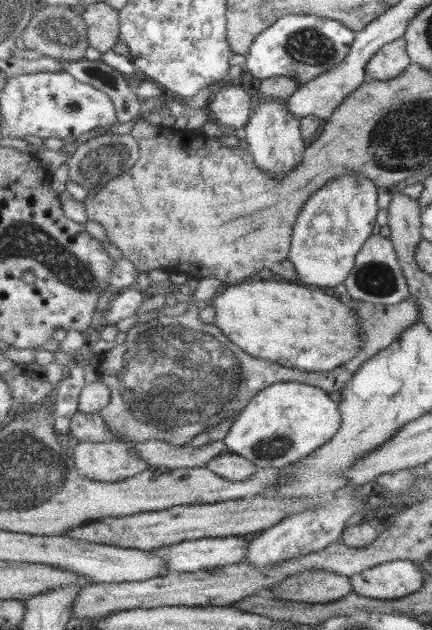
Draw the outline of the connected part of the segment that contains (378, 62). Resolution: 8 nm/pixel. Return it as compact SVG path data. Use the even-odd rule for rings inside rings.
M399 37L380 48L366 64L367 80L386 81L398 77L411 64L406 51L406 42Z

